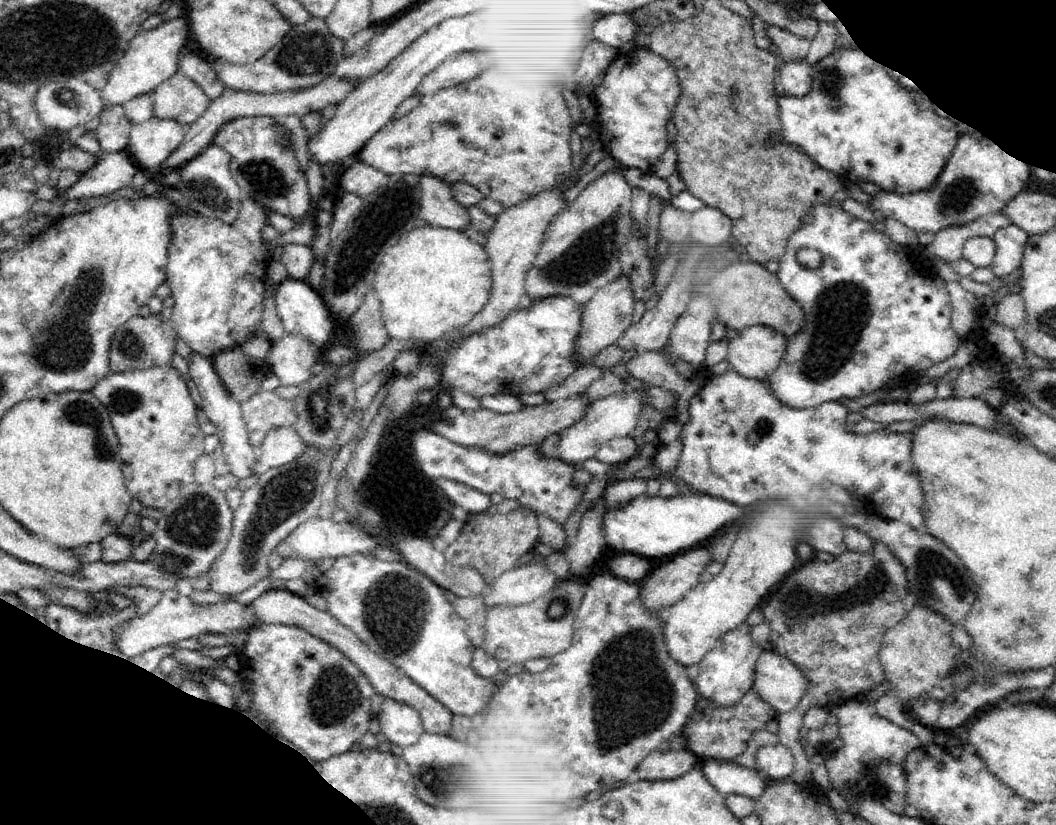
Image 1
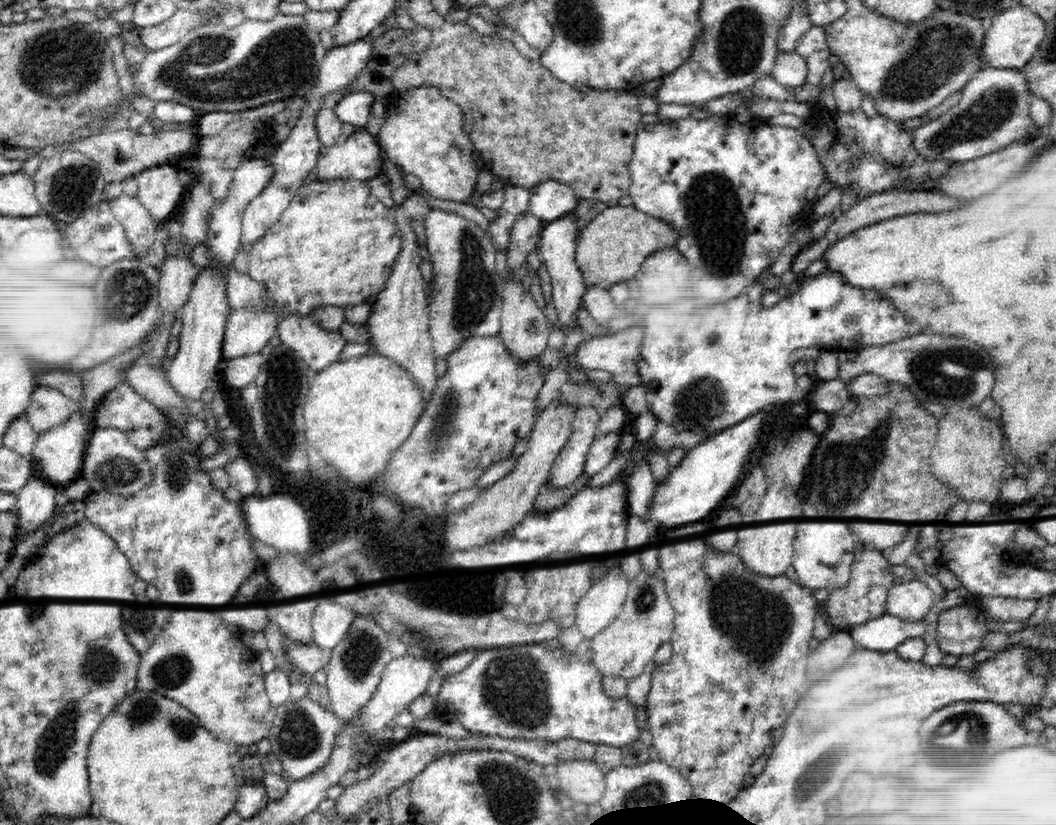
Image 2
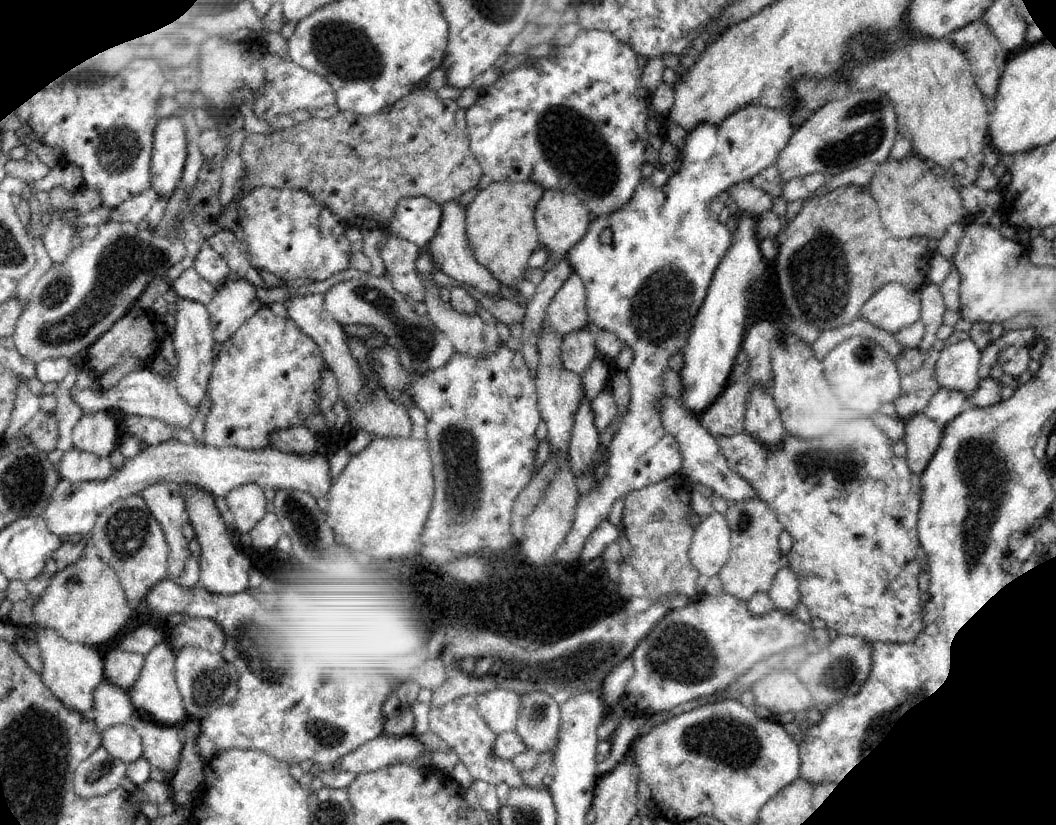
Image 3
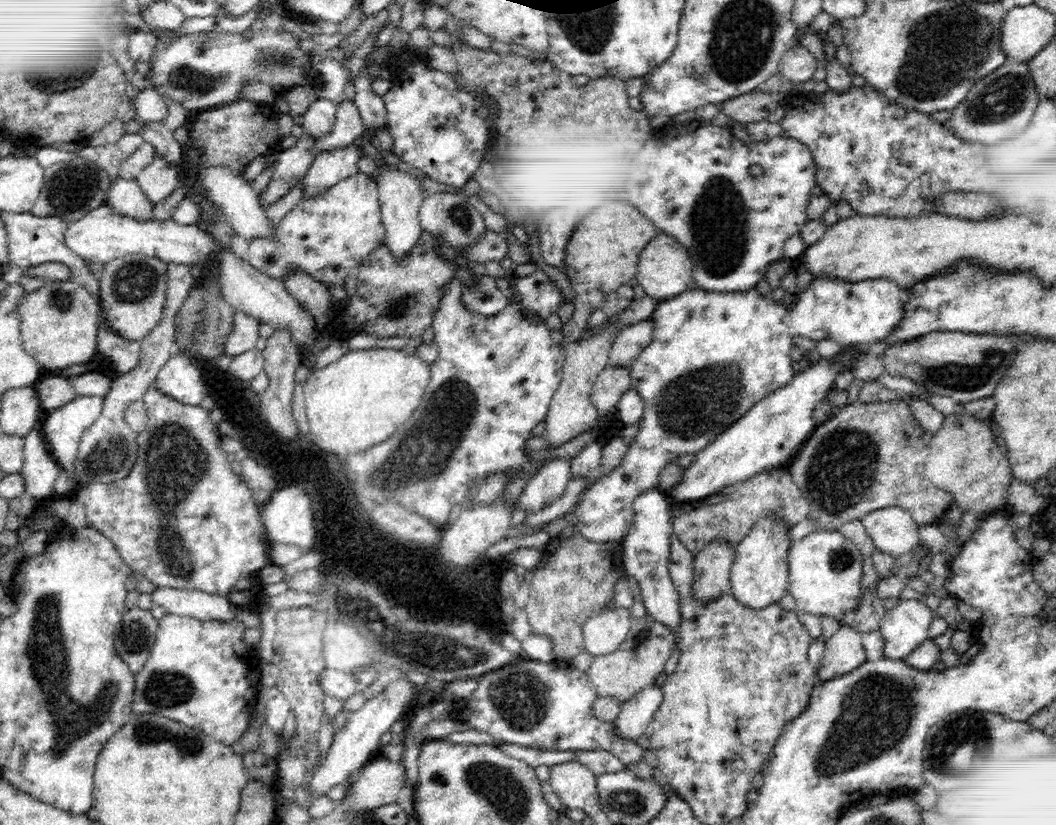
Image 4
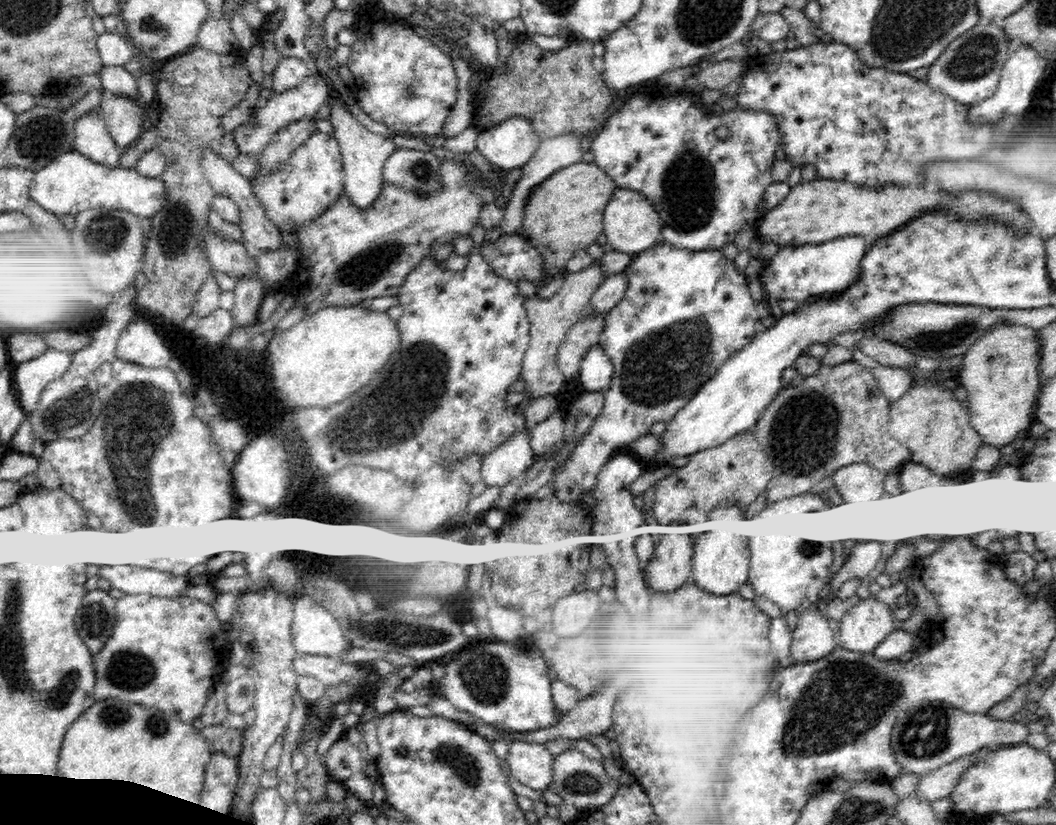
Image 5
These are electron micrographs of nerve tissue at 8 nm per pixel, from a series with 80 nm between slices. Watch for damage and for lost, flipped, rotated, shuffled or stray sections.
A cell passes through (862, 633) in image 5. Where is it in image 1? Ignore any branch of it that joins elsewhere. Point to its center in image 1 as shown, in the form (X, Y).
(775, 763)

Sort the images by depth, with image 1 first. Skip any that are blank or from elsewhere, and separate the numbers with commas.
1, 2, 3, 4, 5

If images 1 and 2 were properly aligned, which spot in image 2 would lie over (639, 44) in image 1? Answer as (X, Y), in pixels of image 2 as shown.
(390, 97)

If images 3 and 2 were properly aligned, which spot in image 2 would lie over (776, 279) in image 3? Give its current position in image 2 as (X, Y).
(809, 451)

